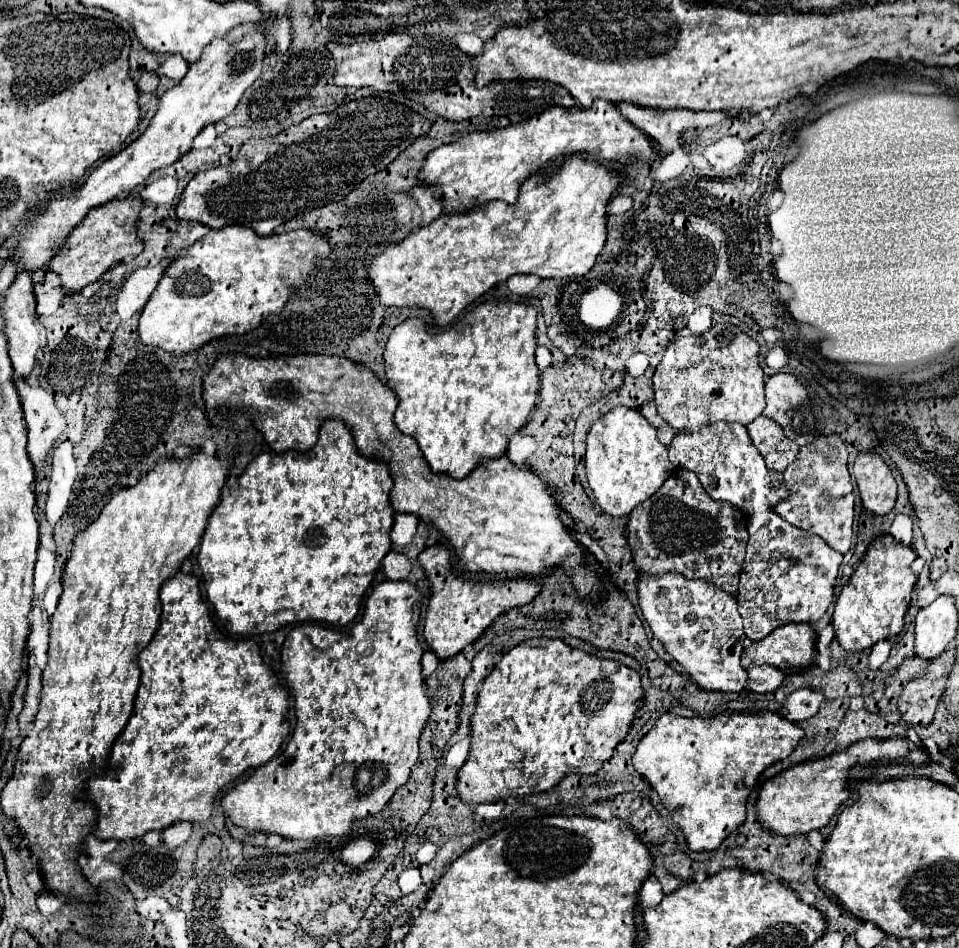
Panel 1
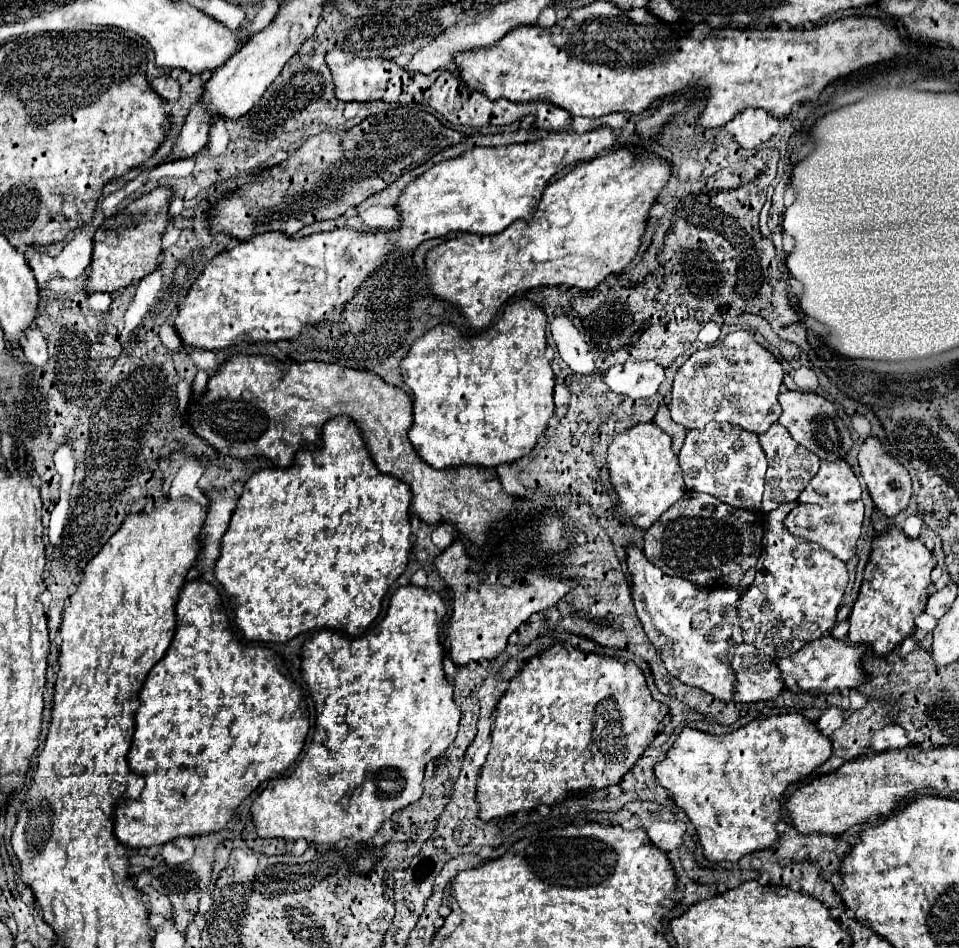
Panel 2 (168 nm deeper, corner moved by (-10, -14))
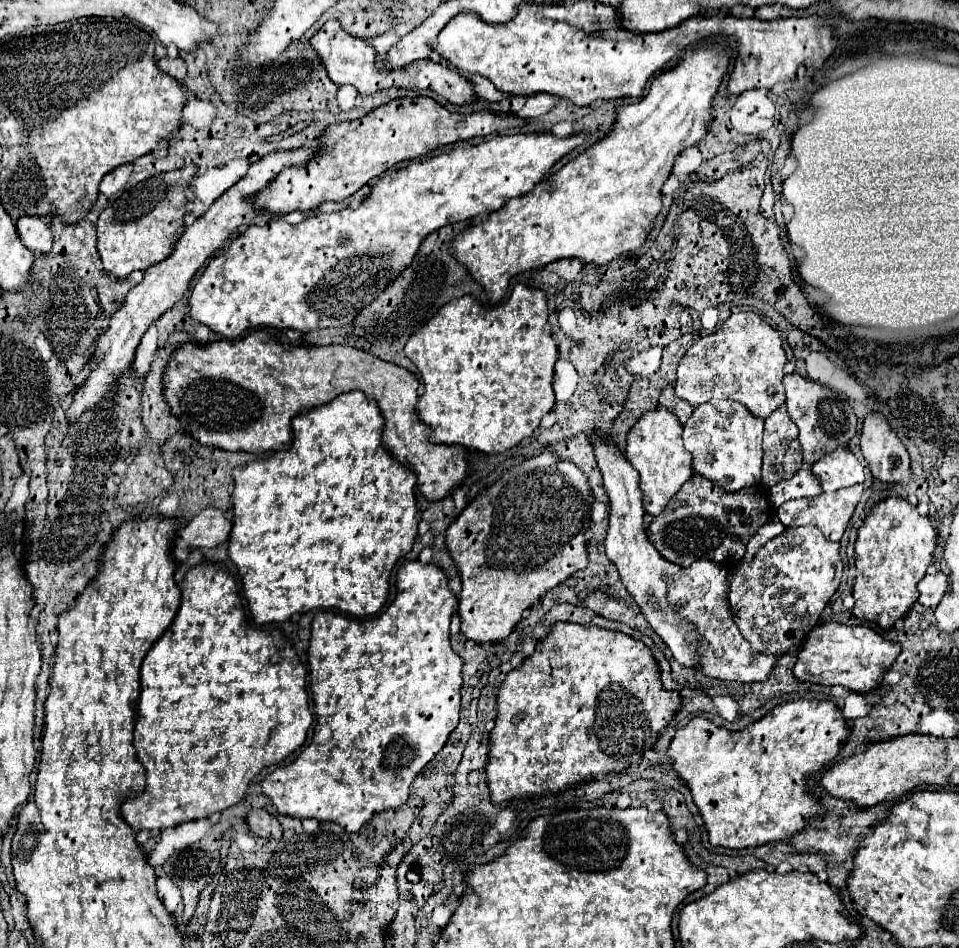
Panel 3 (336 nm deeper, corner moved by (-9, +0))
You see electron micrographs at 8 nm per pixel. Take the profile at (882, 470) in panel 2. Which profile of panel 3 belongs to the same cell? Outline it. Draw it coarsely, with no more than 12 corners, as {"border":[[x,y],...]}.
{"border":[[880,412],[860,434],[880,482],[910,480],[910,456]]}

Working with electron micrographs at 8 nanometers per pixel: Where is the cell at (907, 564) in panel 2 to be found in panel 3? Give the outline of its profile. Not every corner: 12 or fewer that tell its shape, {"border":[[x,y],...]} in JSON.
{"border":[[900,496],[872,506],[854,544],[852,614],[892,628],[936,548]]}

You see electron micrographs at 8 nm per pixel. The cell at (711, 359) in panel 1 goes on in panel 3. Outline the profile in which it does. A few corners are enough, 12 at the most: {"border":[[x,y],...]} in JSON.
{"border":[[756,312],[732,314],[680,360],[676,394],[766,418],[786,354]]}

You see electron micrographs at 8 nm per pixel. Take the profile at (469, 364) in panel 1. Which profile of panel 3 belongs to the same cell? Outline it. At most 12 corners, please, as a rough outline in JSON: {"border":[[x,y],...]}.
{"border":[[538,288],[454,298],[404,346],[436,444],[498,454],[554,406]]}

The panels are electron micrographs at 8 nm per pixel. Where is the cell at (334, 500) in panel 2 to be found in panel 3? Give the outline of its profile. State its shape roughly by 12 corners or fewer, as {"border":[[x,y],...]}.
{"border":[[346,392],[234,468],[256,624],[376,614],[416,474]]}

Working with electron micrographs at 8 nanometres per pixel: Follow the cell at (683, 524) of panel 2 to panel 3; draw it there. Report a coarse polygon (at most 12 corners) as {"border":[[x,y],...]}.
{"border":[[692,474],[648,540],[682,568],[736,568],[770,520],[770,490]]}

